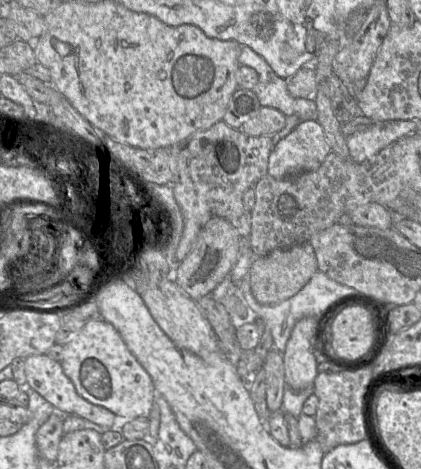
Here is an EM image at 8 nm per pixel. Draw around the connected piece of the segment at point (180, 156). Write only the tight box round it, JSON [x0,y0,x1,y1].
[165,121,274,263]

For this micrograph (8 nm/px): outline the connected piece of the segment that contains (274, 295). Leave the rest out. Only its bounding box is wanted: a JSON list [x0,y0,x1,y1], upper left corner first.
[248,242,318,304]

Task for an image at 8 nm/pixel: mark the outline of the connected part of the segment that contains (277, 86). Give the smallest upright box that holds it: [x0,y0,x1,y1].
[240,46,317,121]

